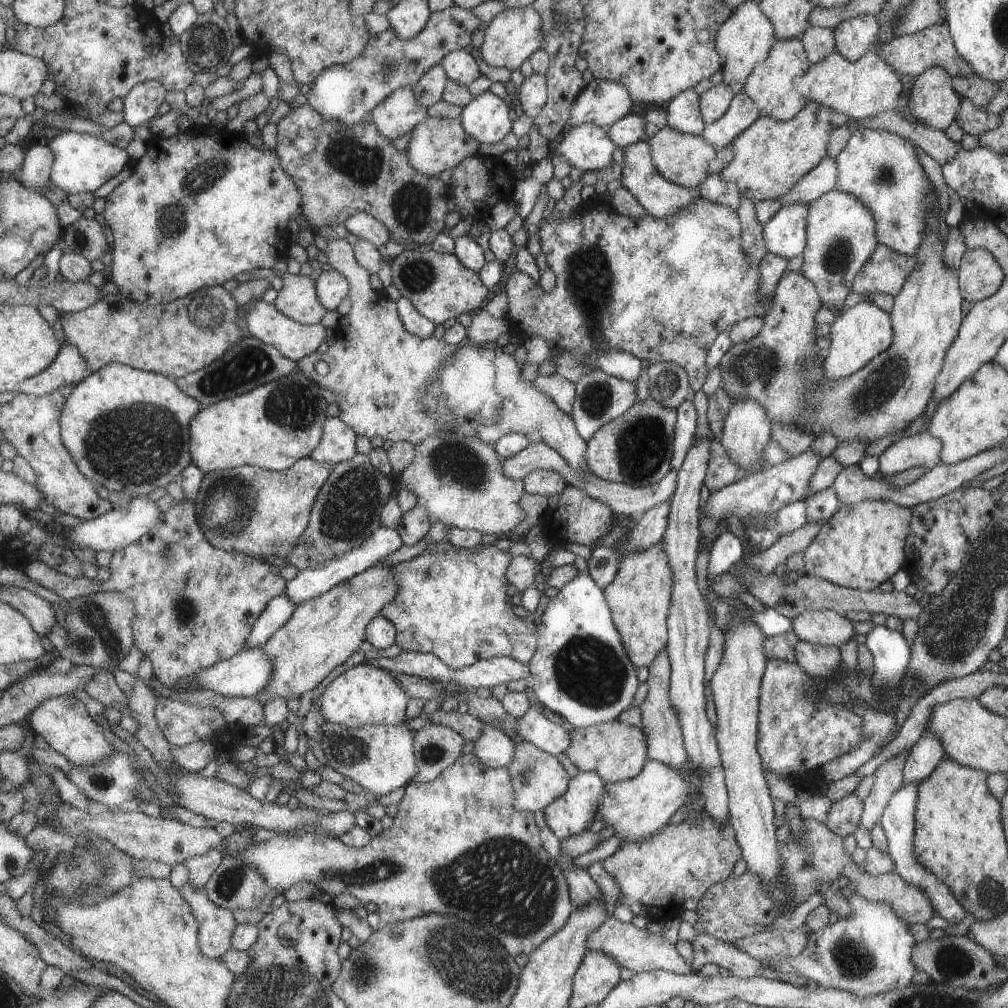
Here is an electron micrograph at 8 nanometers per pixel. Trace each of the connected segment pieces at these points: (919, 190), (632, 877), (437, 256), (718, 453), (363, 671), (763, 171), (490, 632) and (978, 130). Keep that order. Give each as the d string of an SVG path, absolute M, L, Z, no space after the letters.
M860 128L853 132L849 143L842 149L836 160L838 178L835 188L848 191L858 197L859 201L862 201L873 212L875 233L878 234L879 246L889 246L912 259L917 250L920 249L921 242L924 241L925 220L929 219L929 214L934 209L938 209L936 192L931 192L934 186L926 178L926 172L918 162L914 146L910 142L902 140L901 135L890 131Z
M704 810L697 821L684 821L678 825L666 825L655 837L638 841L626 841L612 856L601 863L620 886L619 901L632 910L635 916L644 916L652 921L666 921L680 916L685 910L695 911L705 893L717 882L732 876L738 860L743 858L743 850L730 821L719 823Z
M404 250L393 257L392 280L394 286L414 305L414 308L435 324L464 313L474 313L488 296L488 287L477 271L466 267L454 253Z
M712 439L706 486L713 493L746 478L748 474L730 457L720 441Z
M364 663L349 668L332 680L321 696L321 712L324 721L345 727L364 725L400 725L406 722L409 694L401 682L388 670Z
M807 101L800 113L787 121L762 114L748 129L731 142L735 156L720 174L732 181L742 197L758 201L780 199L807 172L828 154L829 138L834 130L828 107Z
M484 544L477 551L458 547L451 547L449 551L428 550L407 561L395 563L391 571L401 590L380 612L397 627L395 643L402 651L432 653L453 669L500 656L528 664L537 650L539 632L533 618L520 618L514 613L518 606L518 602L514 602L516 590L515 586L507 583L507 570L512 562L513 557L508 551Z
M968 99L962 100L956 120L963 131L978 136L986 131L997 129L1000 124L999 115L989 113L985 108L976 106Z

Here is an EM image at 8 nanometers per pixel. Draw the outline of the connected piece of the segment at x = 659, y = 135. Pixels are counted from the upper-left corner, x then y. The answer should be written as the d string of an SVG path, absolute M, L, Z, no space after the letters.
M663 108L650 110L644 117L647 122L647 132L643 140L648 140L651 146L654 166L658 172L674 184L691 189L700 186L710 175L710 162L717 156L715 146L702 135L684 134L668 124L668 111Z

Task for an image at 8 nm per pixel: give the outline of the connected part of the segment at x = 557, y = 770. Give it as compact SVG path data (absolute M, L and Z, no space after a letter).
M524 740L515 742L514 754L507 769L513 779L515 806L521 811L535 813L544 810L545 806L552 804L569 789L571 782L566 768L560 764L556 756Z

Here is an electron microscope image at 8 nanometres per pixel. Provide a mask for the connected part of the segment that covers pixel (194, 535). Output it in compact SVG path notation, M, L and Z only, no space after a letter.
M175 500L176 504L161 516L157 524L137 541L115 553L112 564L112 576L107 580L70 578L50 568L40 560L30 562L24 572L38 584L54 590L64 599L72 601L80 597L95 595L102 591L118 591L126 594L135 606L133 618L133 644L150 658L153 676L166 688L190 691L195 688L194 676L206 667L226 661L246 648L261 614L268 604L288 588L288 582L280 575L279 568L258 557L233 553L215 547L205 537L197 521L196 506L187 500Z

